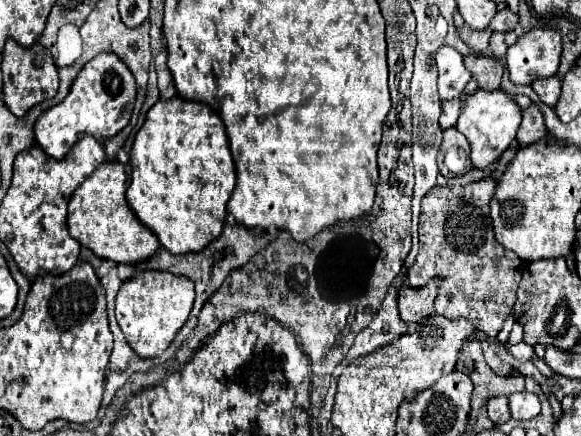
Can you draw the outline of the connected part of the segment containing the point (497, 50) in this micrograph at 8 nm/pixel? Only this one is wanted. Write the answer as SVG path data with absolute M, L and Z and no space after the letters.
M494 32L490 38L490 50L496 58L504 58L506 56L506 48L510 48L510 44L514 44L514 40L518 40L516 32Z

